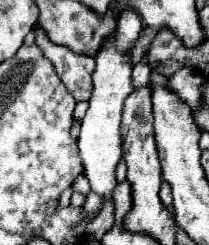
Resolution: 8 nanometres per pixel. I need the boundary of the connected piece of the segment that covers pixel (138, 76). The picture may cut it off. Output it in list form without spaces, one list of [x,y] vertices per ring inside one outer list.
[[[140,61],[134,71],[132,71],[132,85],[134,89],[140,89],[140,87],[150,87],[150,69],[144,61]]]

